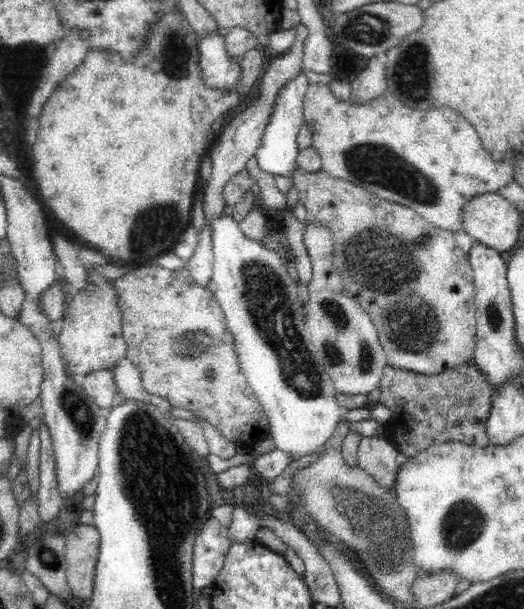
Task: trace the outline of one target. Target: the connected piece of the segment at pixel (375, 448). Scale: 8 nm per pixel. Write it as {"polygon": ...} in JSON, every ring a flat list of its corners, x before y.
{"polygon":[[363,437,357,449,358,467,361,467,384,489,396,485,399,466,396,464,397,451,389,441,374,437]]}

